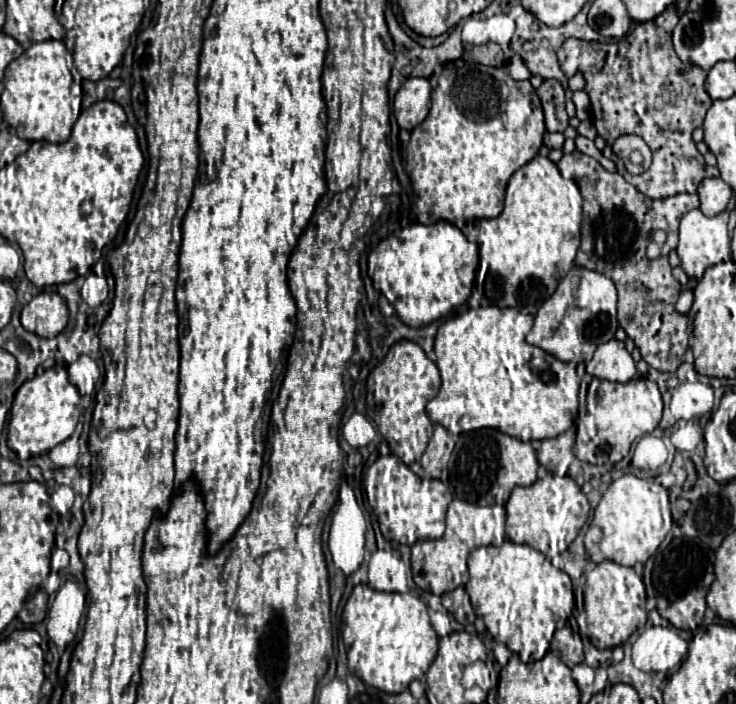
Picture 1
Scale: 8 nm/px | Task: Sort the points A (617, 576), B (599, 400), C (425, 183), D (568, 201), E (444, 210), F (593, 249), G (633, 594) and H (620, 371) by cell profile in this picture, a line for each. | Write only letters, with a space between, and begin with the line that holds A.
A G
B
C E
D
F
H

